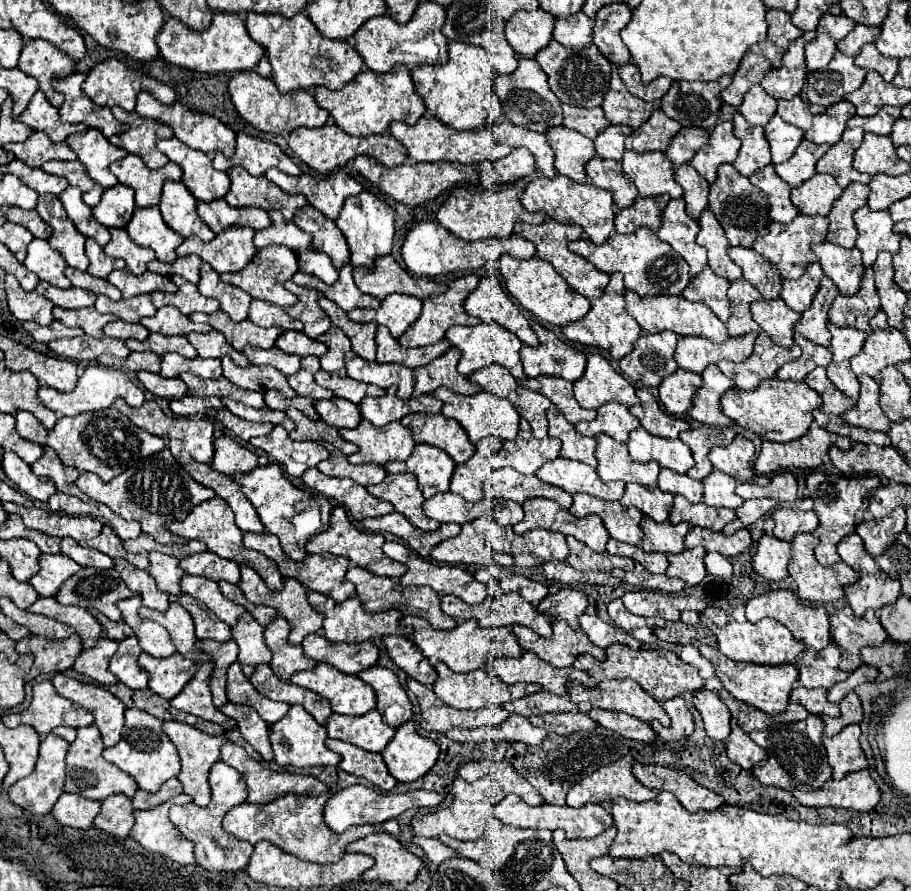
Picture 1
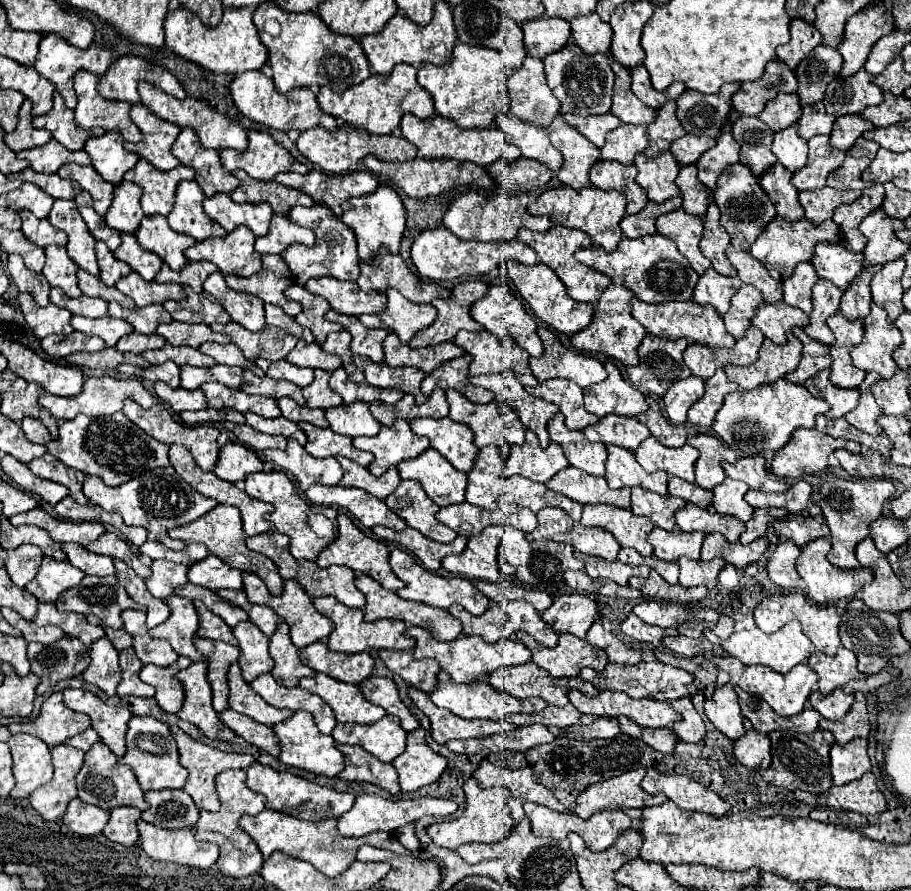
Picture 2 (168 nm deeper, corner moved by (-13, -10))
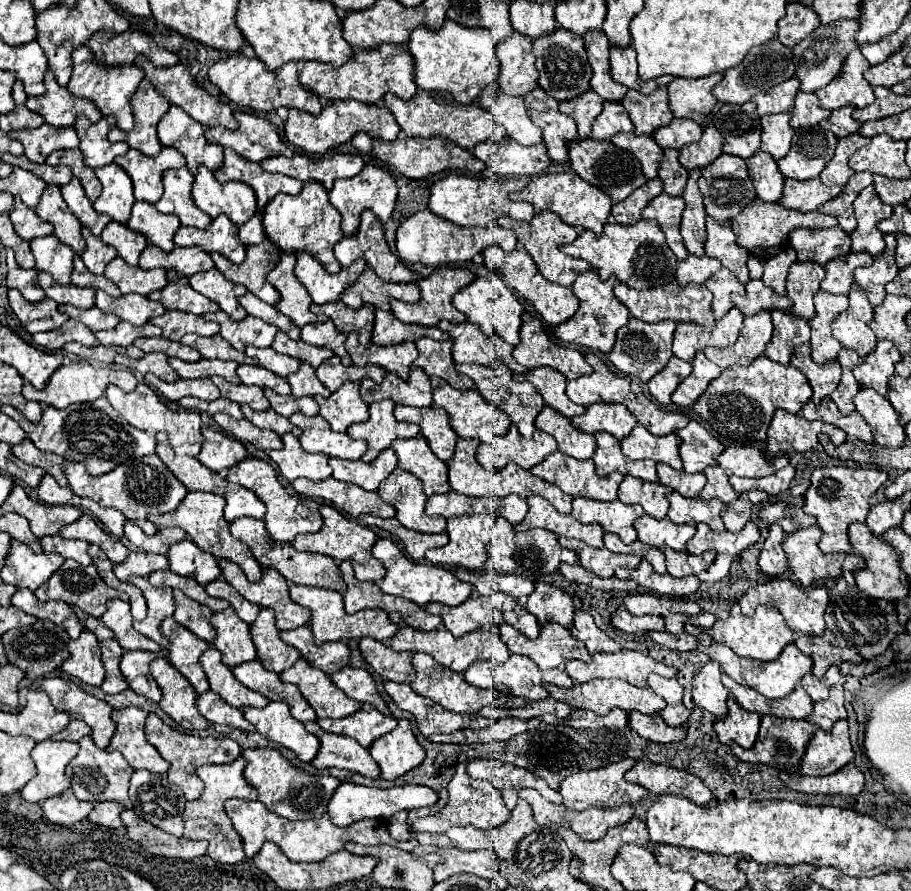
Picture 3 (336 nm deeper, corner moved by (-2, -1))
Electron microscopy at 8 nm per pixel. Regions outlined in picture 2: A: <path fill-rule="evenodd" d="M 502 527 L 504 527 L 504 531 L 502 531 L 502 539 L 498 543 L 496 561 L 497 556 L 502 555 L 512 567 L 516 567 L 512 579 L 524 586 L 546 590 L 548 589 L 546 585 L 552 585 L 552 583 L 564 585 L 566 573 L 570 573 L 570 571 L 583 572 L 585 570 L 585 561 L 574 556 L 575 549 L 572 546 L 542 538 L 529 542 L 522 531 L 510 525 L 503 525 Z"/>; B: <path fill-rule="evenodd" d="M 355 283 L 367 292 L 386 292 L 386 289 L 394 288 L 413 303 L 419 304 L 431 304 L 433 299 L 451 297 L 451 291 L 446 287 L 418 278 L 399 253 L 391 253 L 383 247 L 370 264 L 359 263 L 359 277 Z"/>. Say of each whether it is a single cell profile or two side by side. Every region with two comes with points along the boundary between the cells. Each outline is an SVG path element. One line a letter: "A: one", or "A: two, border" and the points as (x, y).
A: one
B: one

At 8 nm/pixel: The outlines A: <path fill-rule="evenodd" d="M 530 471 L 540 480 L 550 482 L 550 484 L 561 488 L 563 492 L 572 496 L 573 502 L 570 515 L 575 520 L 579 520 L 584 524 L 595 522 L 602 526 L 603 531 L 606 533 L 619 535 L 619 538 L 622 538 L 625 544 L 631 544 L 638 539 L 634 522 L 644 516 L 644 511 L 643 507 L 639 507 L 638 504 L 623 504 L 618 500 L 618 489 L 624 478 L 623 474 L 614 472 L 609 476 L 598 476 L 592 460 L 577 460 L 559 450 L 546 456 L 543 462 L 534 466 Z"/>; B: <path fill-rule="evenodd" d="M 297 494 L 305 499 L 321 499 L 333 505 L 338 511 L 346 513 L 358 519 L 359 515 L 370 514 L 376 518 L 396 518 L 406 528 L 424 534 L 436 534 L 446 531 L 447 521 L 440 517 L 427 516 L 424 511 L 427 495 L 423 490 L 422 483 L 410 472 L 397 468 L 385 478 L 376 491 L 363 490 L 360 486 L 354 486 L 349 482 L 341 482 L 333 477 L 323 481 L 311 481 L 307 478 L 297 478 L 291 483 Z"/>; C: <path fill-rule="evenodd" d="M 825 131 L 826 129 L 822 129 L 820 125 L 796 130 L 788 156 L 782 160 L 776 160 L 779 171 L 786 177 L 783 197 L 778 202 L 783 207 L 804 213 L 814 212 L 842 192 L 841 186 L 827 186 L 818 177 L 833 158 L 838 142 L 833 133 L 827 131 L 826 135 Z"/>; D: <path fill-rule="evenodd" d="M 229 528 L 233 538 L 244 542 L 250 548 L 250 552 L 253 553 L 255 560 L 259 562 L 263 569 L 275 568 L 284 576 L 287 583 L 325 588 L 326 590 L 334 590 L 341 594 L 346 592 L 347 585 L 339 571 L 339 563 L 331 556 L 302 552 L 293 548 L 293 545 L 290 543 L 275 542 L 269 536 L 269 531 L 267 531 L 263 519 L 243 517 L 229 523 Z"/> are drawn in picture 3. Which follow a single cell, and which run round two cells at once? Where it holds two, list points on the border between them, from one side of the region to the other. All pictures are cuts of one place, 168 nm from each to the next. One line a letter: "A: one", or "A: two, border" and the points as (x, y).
A: two, border (573, 498), (581, 495), (606, 501), (617, 499)
B: two, border (376, 490), (376, 493), (395, 510), (396, 516)
C: two, border (818, 177), (809, 179), (786, 178)
D: one

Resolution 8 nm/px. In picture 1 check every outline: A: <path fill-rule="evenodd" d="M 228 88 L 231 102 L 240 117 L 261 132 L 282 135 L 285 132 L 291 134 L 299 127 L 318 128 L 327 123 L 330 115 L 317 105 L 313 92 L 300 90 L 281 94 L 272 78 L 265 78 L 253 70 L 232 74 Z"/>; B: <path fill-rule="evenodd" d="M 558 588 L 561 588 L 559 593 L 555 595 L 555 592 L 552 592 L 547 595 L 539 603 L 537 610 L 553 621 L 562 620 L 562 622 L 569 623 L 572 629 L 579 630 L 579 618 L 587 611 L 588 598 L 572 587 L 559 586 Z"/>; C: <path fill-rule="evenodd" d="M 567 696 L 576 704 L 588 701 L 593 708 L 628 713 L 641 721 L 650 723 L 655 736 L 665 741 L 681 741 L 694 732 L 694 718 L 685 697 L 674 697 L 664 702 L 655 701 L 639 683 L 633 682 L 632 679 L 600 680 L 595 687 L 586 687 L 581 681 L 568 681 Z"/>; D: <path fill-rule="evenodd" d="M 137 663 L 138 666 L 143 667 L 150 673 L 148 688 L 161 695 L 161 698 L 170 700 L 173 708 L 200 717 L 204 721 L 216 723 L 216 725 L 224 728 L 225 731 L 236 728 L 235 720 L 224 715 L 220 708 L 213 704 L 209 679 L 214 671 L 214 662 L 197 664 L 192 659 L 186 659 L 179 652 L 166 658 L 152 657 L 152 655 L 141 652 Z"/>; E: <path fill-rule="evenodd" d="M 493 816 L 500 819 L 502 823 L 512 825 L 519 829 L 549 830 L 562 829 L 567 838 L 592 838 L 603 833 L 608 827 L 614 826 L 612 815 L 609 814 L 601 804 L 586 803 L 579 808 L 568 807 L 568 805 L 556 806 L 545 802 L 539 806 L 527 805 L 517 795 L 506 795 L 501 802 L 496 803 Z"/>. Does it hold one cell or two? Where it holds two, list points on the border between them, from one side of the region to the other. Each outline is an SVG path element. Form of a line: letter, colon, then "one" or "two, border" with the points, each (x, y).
A: one
B: one
C: two, border (662, 702), (661, 706), (669, 718), (669, 723), (664, 726), (657, 720), (649, 722)
D: two, border (198, 664), (196, 672), (190, 681), (175, 696), (169, 699)
E: one

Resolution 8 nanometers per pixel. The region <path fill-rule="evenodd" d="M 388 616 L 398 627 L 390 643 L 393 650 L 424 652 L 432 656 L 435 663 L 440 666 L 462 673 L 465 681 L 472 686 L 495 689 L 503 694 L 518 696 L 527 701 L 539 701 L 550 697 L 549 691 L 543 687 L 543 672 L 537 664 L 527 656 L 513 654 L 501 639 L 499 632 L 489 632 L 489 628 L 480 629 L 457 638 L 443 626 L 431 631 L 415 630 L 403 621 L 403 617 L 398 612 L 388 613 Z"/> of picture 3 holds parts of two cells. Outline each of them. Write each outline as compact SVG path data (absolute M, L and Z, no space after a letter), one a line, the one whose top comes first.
M398 612L388 613L391 622L394 622L397 627L397 633L391 639L390 647L395 651L408 651L408 652L424 652L432 656L435 663L440 664L448 670L453 670L457 673L465 673L467 668L471 664L480 661L496 661L496 662L507 662L511 657L511 650L507 647L507 644L501 639L499 632L489 632L490 629L480 629L469 632L464 636L457 638L444 628L436 628L431 631L415 630L415 628L410 628L406 622L403 621L403 617L399 615Z
M511 653L507 662L477 661L462 676L472 686L495 689L527 701L550 697L543 687L543 672L531 658L519 654Z

